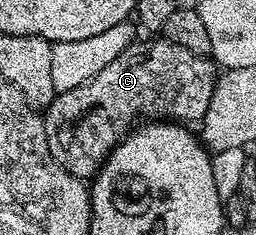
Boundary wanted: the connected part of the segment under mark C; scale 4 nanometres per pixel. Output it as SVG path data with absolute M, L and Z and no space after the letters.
M165 38L157 39L139 39L129 44L124 54L120 54L120 58L115 58L113 62L108 62L108 66L100 70L100 74L88 78L88 82L75 86L72 90L57 93L50 106L45 109L48 150L52 150L52 158L63 161L74 176L93 177L105 164L111 150L121 142L127 132L131 131L132 125L143 118L165 118L170 122L198 122L205 116L212 102L212 94L216 90L216 82L220 75L219 65L215 64L210 56L192 54L192 50L176 46L176 42Z

